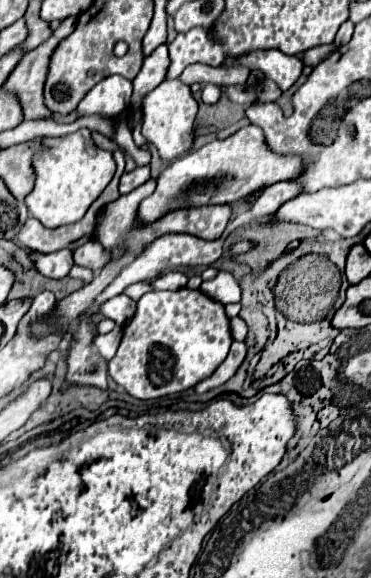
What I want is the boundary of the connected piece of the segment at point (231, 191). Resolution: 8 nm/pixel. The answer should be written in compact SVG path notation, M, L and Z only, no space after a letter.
M250 124L226 140L214 140L208 146L168 164L156 178L154 194L140 202L136 218L148 224L178 208L232 204L276 182L296 180L300 174L304 174L304 160L300 156L282 156L272 152L264 142L262 128Z

